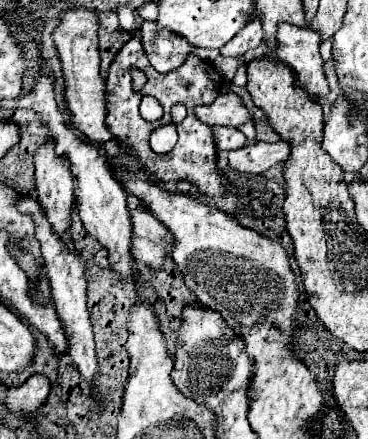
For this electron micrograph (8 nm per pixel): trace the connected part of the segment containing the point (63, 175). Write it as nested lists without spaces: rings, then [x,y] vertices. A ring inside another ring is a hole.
[[[47,139],[35,151],[35,181],[47,219],[59,235],[69,229],[69,215],[75,201],[75,181],[65,155],[55,155],[55,141]]]

